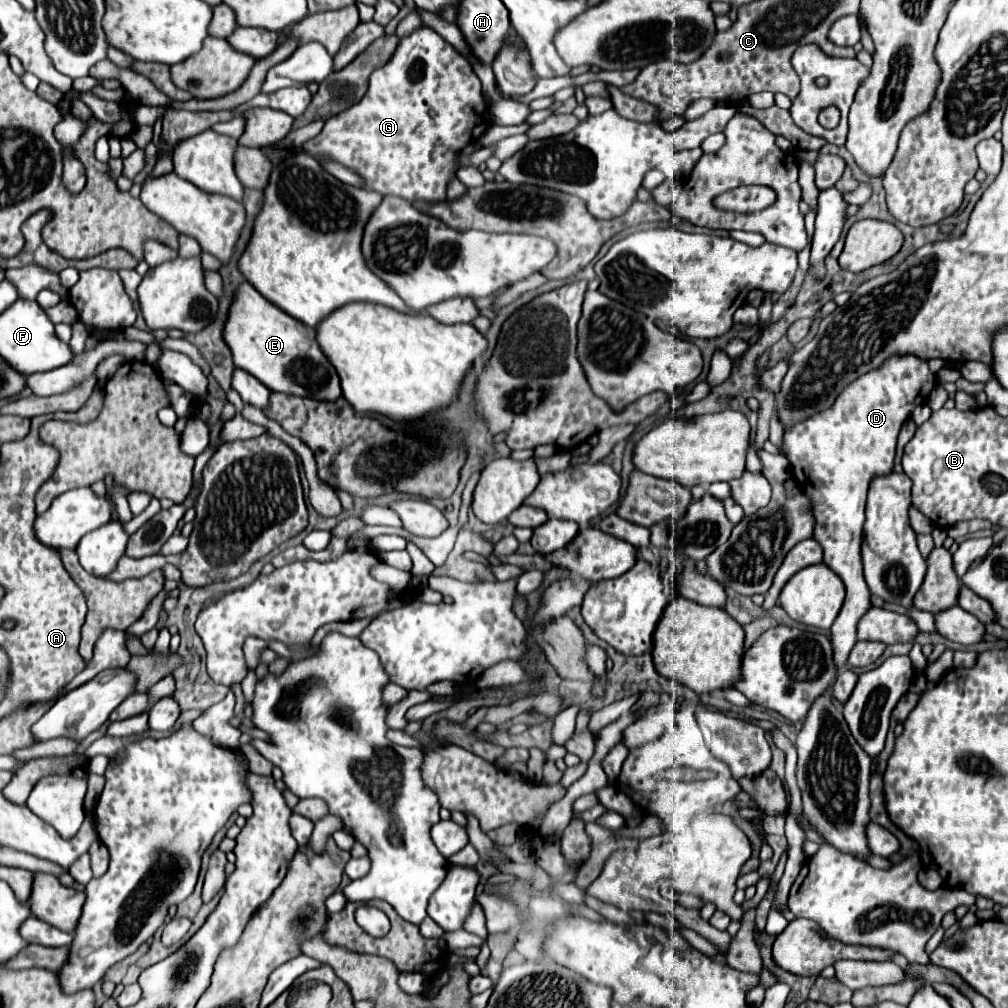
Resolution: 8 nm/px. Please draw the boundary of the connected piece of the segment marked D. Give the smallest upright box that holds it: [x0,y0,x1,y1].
[783,355,935,667]

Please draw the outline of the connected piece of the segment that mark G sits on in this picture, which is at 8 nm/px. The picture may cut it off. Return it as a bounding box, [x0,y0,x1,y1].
[301,27,491,203]

